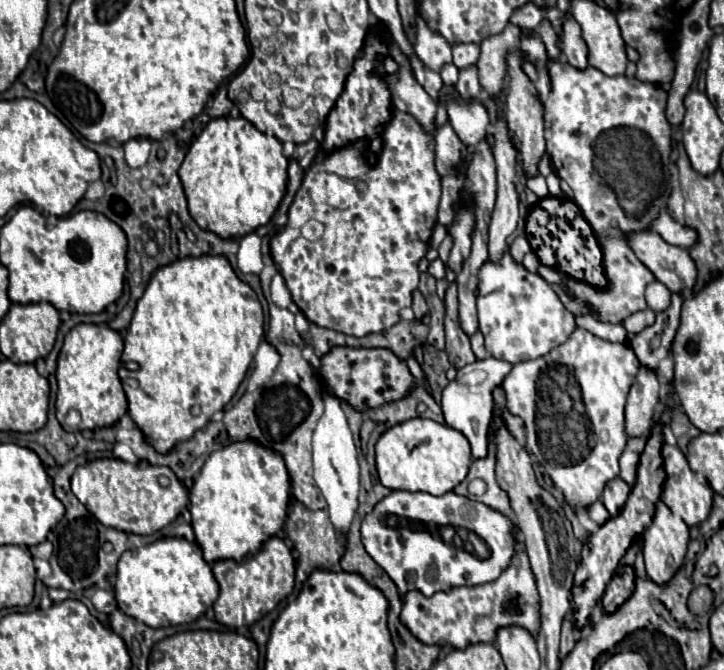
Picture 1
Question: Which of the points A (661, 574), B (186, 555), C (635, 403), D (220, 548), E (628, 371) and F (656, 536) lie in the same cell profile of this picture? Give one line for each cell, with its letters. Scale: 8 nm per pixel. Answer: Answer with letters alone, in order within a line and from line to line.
A F
B
C
D
E

